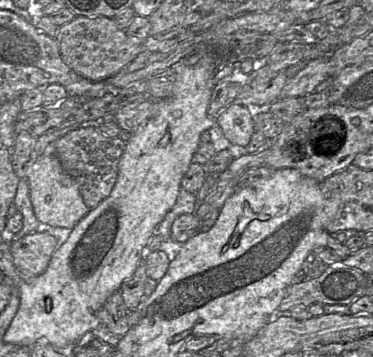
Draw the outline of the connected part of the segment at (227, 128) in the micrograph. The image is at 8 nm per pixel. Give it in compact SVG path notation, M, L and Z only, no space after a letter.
M239 103L226 107L215 120L226 140L235 149L244 149L256 131L254 109Z

